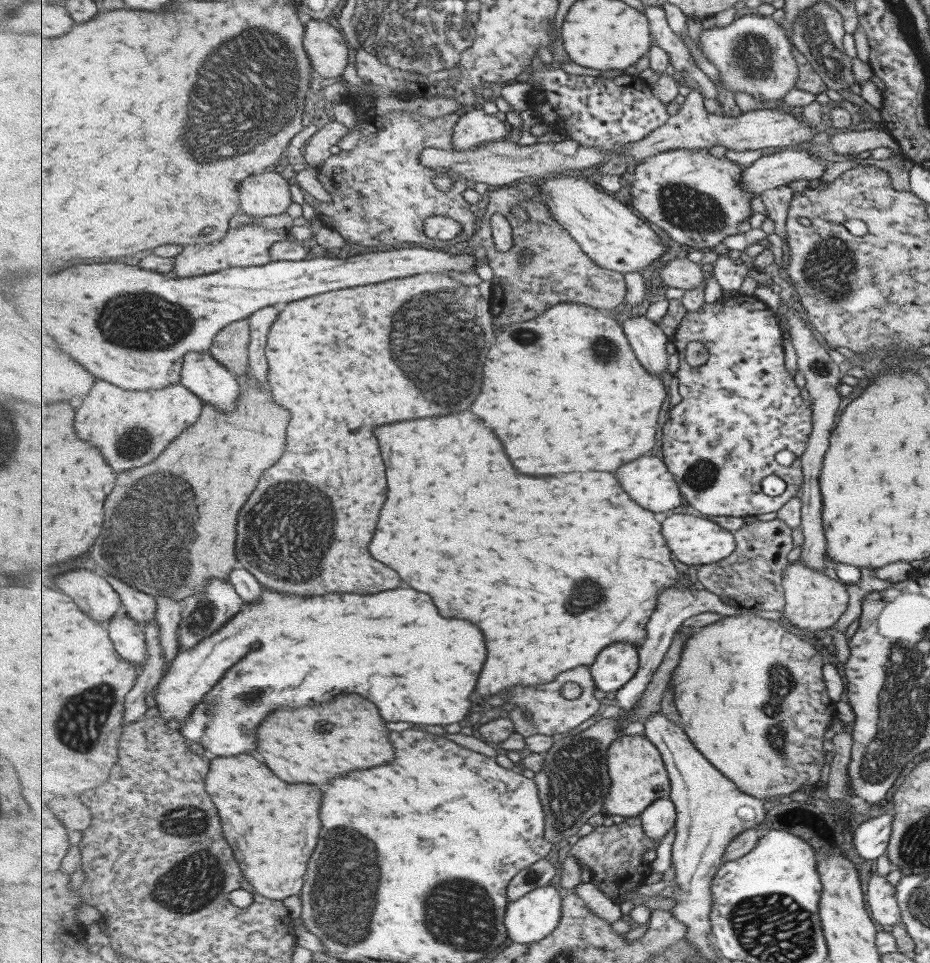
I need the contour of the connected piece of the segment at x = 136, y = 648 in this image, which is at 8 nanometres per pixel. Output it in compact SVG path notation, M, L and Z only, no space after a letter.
M122 610L106 625L115 648L123 658L137 666L138 672L147 665L149 649L142 625Z

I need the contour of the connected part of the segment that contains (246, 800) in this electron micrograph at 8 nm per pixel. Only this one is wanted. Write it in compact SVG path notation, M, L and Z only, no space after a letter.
M249 754L237 756L211 756L211 770L206 780L207 791L215 804L219 806L219 814L223 818L223 832L231 846L235 846L235 856L247 874L247 880L255 886L255 890L270 900L282 901L289 896L300 896L304 890L307 866L313 852L321 840L321 806L323 792L319 786L303 786L303 784L287 784L279 780L267 764L261 764Z

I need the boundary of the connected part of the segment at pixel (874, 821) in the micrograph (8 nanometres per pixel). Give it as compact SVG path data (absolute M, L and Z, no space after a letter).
M881 814L865 819L853 830L854 850L865 861L875 862L884 854L891 832L891 816Z

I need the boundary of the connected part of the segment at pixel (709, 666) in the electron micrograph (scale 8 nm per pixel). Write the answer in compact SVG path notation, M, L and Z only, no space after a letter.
M759 608L742 609L739 615L725 616L721 622L695 629L673 684L679 686L675 690L679 712L695 746L699 746L699 750L711 758L711 764L731 778L739 790L771 804L779 796L793 794L801 786L819 780L825 762L821 740L833 720L835 706L827 698L821 678L824 660L807 644L809 640L788 632L777 620L761 618Z

